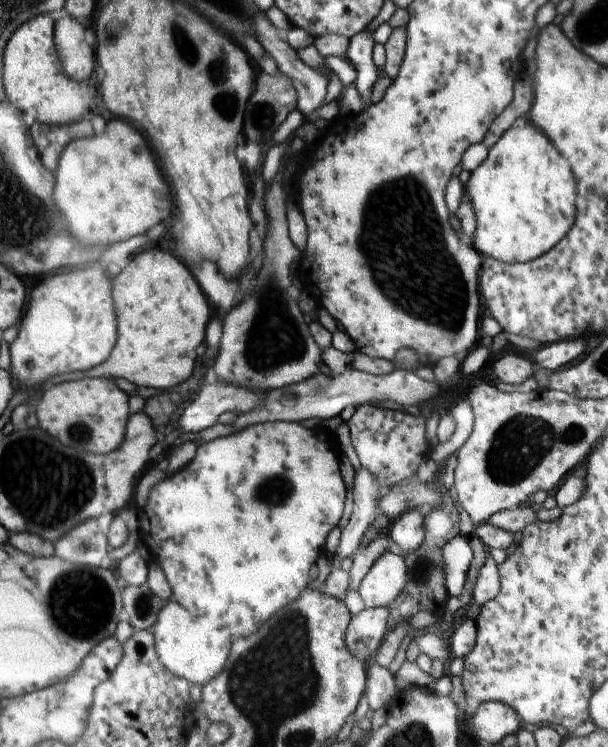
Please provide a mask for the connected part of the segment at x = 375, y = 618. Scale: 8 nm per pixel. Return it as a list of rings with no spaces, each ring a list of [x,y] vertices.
[[[366,607],[360,614],[354,615],[345,632],[347,651],[365,666],[372,664],[380,643],[387,634],[387,620],[390,618],[390,607]]]

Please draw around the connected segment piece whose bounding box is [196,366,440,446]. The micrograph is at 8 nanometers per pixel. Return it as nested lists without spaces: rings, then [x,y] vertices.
[[[352,366],[344,370],[342,374],[334,376],[326,376],[326,374],[319,372],[302,382],[267,392],[267,401],[260,409],[240,415],[230,428],[216,423],[206,430],[200,431],[198,433],[199,441],[196,441],[196,444],[200,446],[202,443],[209,443],[214,439],[224,437],[230,431],[235,433],[247,426],[266,421],[292,421],[298,423],[298,421],[306,420],[306,418],[331,419],[332,417],[338,417],[340,412],[349,404],[356,407],[364,403],[392,400],[392,402],[398,402],[402,406],[418,405],[429,399],[432,394],[436,394],[439,387],[440,385],[436,384],[436,382],[422,380],[416,373],[403,368],[394,368],[388,374],[376,376],[359,371]]]

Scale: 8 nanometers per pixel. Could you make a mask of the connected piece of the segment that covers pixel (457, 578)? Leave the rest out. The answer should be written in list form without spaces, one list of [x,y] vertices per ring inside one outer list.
[[[458,534],[442,547],[445,585],[449,596],[459,596],[466,582],[473,559],[473,550],[467,538]]]

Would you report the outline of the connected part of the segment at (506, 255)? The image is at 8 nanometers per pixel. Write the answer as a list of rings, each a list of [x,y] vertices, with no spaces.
[[[522,122],[506,130],[489,149],[487,159],[472,174],[465,175],[464,192],[470,199],[476,219],[473,247],[481,257],[486,255],[503,263],[528,262],[548,252],[568,234],[574,224],[578,184],[572,168],[560,154],[542,130]]]

